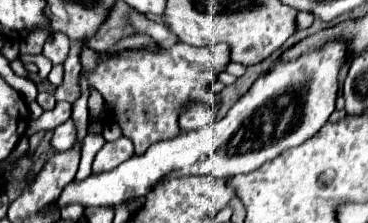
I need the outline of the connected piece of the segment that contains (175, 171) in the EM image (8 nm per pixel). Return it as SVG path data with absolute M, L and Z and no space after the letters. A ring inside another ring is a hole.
M332 39L324 47L312 49L308 53L302 53L300 57L292 61L280 61L276 63L266 75L260 75L248 93L240 97L232 109L226 113L224 119L216 121L210 127L182 133L174 139L158 141L148 151L140 157L130 157L122 165L118 165L112 171L90 175L84 181L72 181L66 185L62 191L56 207L64 207L68 203L80 203L82 207L102 207L102 205L120 205L126 199L142 197L146 195L152 187L156 187L160 181L168 177L186 177L186 175L212 175L212 177L234 177L238 173L250 173L264 165L266 161L278 157L282 151L292 149L314 137L322 125L328 121L332 111L336 109L336 95L338 95L338 73L342 65L348 63L350 51L348 51L348 41L346 39Z

